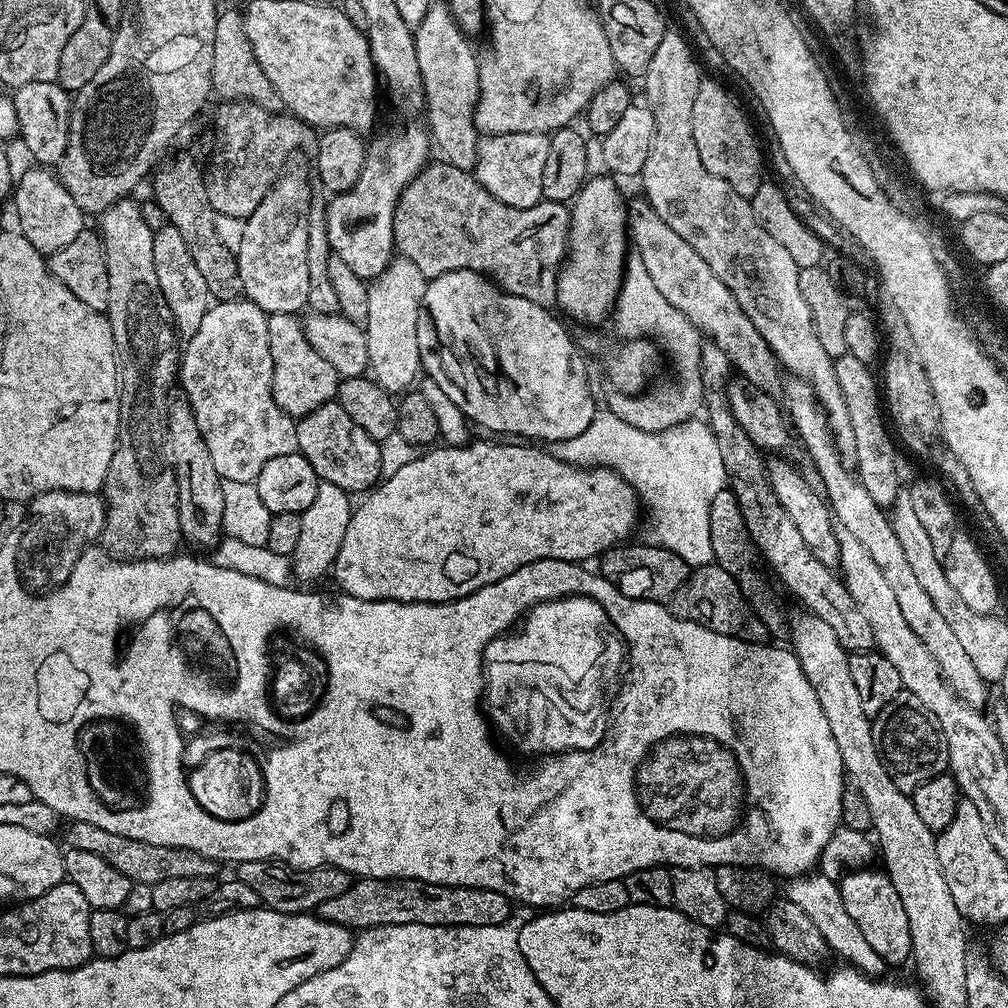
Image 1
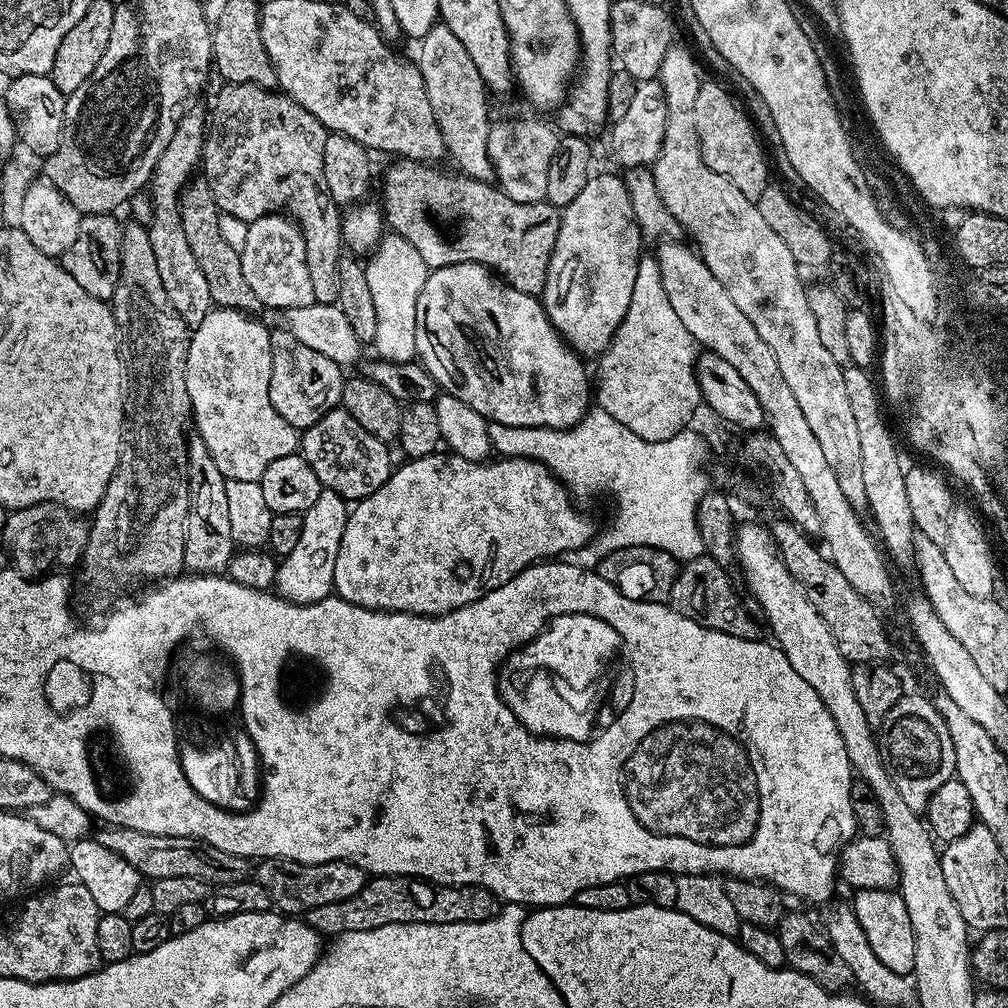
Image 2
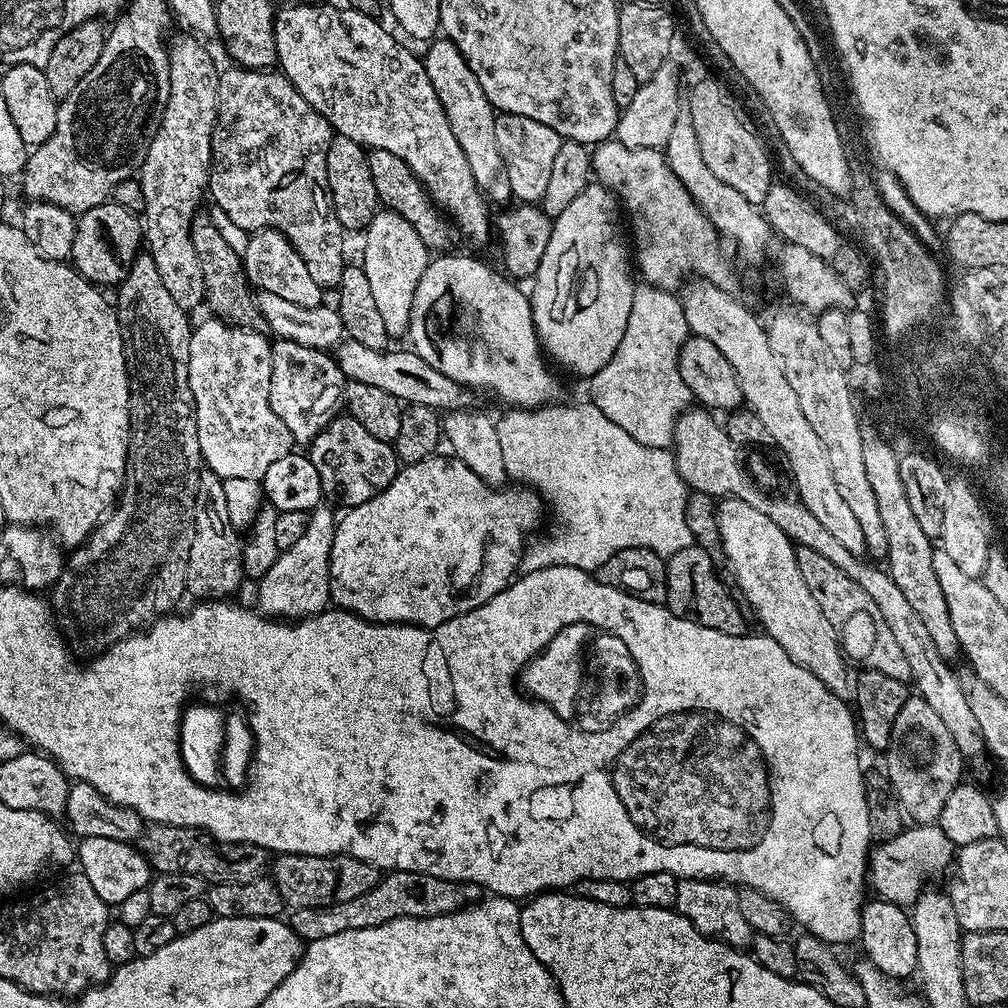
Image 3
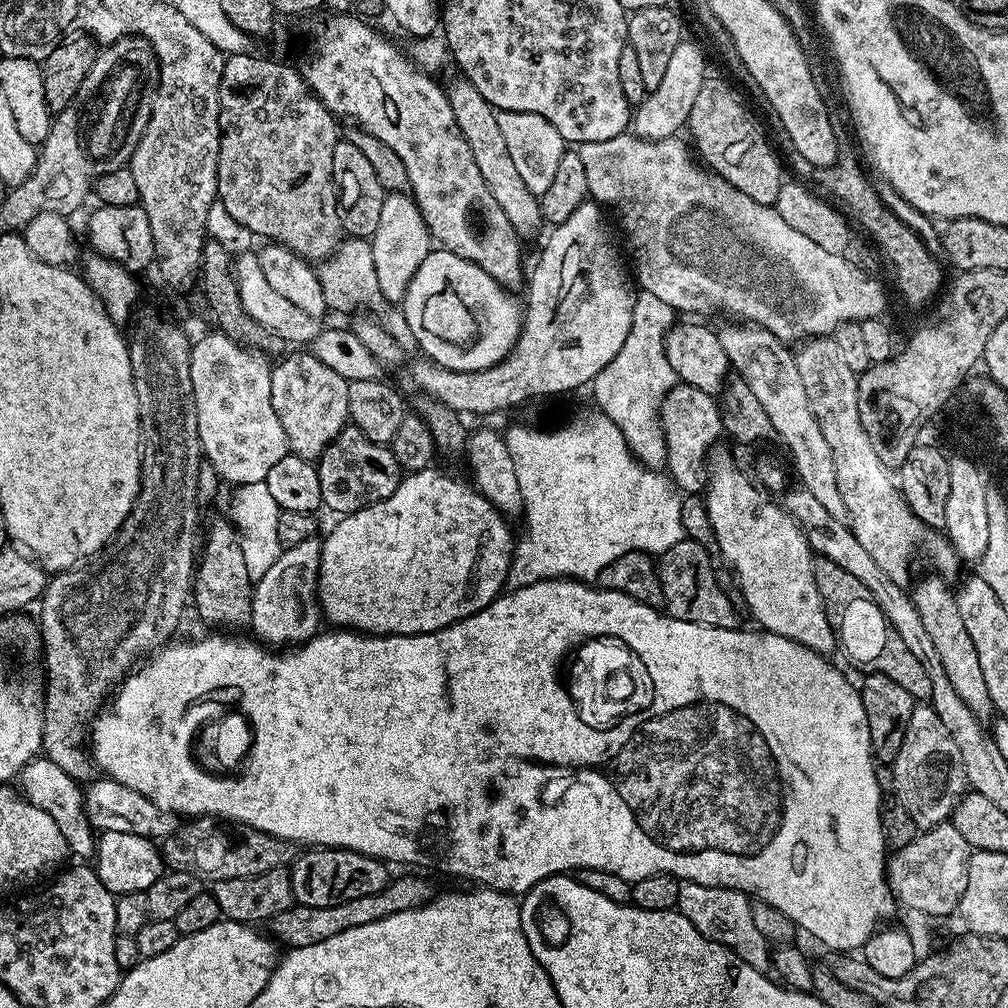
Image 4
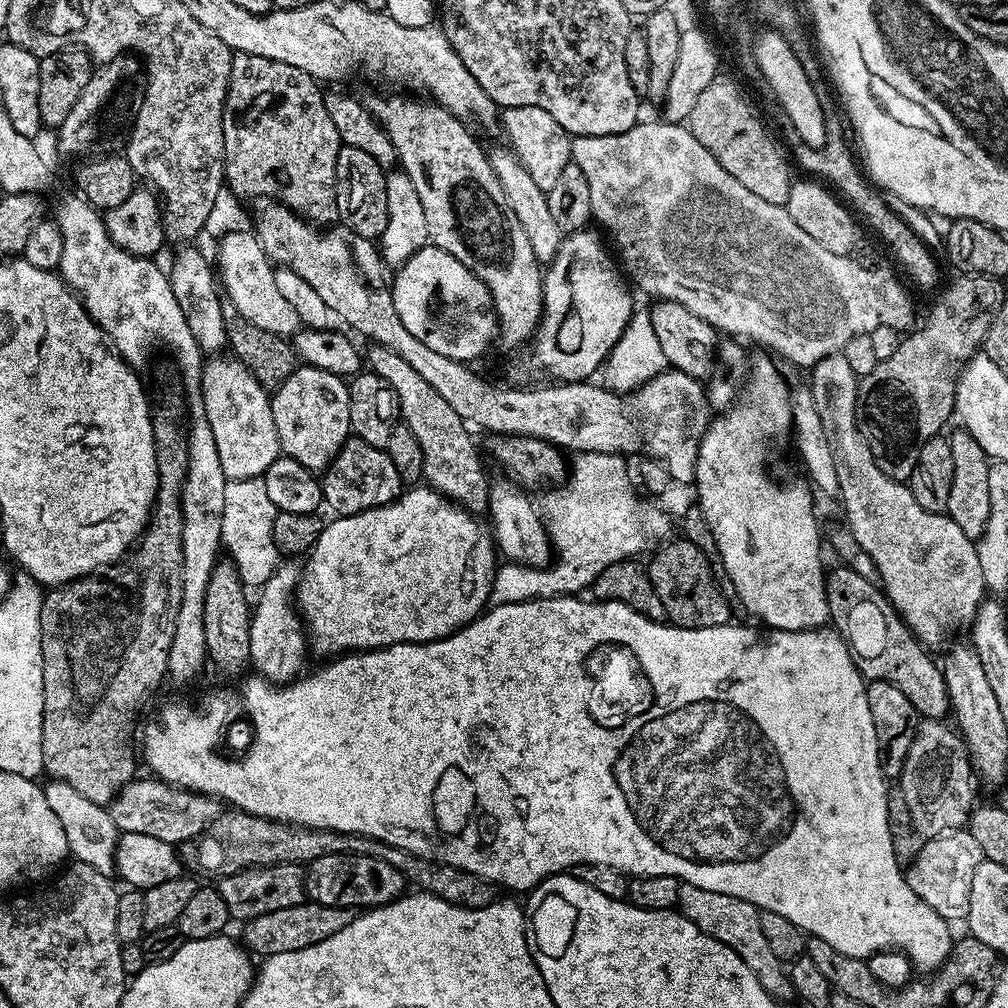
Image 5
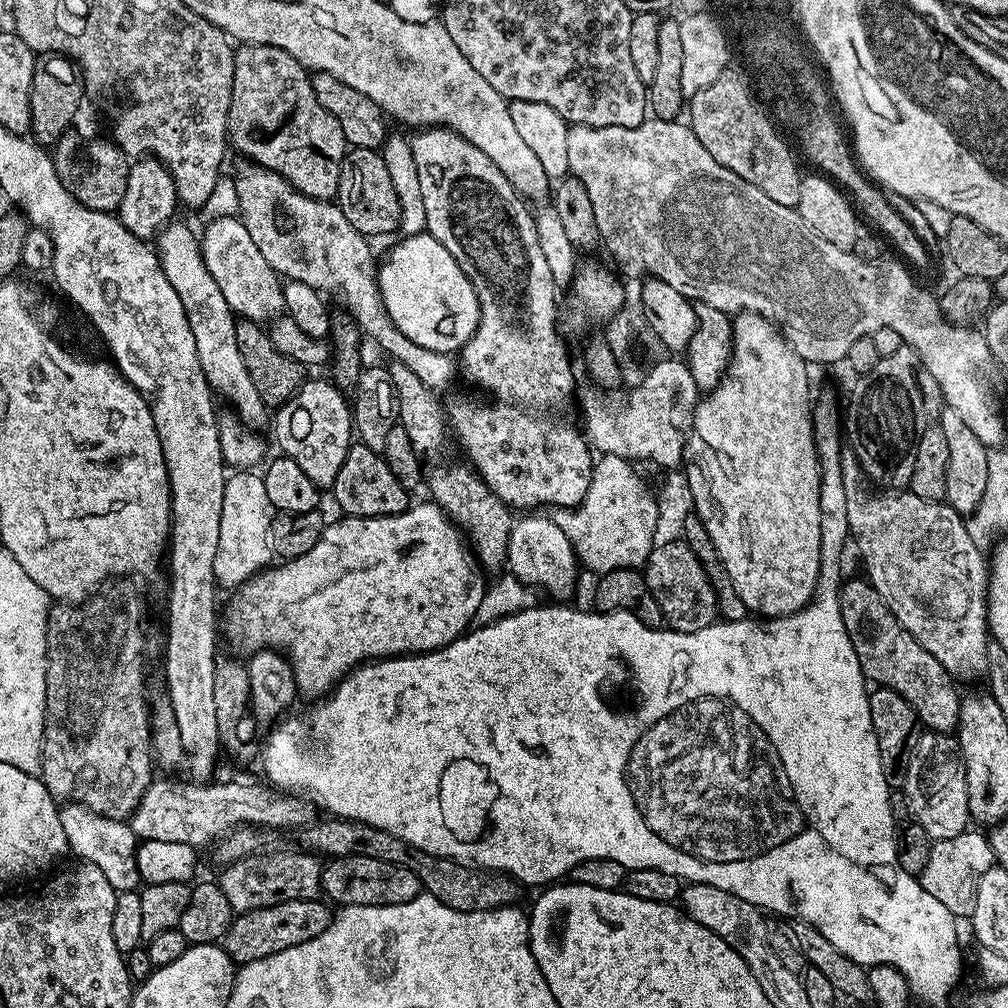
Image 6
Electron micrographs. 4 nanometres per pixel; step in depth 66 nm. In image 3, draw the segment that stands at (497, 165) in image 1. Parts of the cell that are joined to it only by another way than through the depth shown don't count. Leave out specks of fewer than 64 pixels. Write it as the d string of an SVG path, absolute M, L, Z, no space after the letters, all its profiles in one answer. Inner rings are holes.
M509 112L497 115L494 135L498 138L498 150L502 150L506 174L510 174L513 197L520 202L543 201L546 185L550 179L550 170L554 157L558 155L558 146L562 143L562 137L550 126L542 126L542 122L534 122L534 118L522 118L518 114Z

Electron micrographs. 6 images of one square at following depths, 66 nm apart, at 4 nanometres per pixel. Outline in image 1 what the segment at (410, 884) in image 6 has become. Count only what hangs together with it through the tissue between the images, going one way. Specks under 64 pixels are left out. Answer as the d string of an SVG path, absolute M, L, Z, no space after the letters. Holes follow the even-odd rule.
M241 860L235 865L235 879L246 882L254 894L258 894L261 905L275 912L294 914L295 912L315 913L316 907L329 898L335 898L354 883L350 872L340 868L290 868L279 860Z

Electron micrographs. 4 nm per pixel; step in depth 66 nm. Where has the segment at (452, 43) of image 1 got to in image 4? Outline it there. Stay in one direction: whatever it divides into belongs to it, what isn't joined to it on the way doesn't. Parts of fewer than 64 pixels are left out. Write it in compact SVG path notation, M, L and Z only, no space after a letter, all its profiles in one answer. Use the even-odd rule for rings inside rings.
M457 78L452 85L447 85L446 91L450 110L454 110L454 122L458 122L458 130L462 130L462 138L466 138L466 146L470 146L474 162L478 162L478 170L482 170L482 178L486 178L486 184L490 186L498 206L502 206L506 218L510 218L514 230L521 238L538 235L540 227L546 224L540 202L526 186L526 182L522 182L514 166L514 158L510 158L506 137L498 127L497 109L488 104L486 98L482 98L482 94L478 94L478 90L474 90L474 86L466 79Z

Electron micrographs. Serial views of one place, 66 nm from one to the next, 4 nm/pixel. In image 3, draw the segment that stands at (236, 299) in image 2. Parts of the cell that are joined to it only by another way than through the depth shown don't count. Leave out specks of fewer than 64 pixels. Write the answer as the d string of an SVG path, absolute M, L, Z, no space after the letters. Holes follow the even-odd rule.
M199 212L193 218L191 242L194 244L195 254L198 255L198 262L201 263L202 278L205 283L204 301L211 310L209 313L215 319L223 320L225 324L267 335L269 323L258 310L254 290L245 274L243 257L223 240L209 213Z

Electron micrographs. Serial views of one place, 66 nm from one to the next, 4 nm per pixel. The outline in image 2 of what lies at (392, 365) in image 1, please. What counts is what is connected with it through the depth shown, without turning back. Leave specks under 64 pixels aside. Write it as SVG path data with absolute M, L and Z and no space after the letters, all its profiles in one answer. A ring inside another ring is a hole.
M388 230L381 235L374 251L367 257L364 269L366 283L370 285L370 295L374 301L374 315L378 318L378 326L374 329L371 341L376 347L375 355L396 364L415 361L418 294L422 294L422 286L426 286L430 271L426 262L422 262L418 250L414 250L414 246L406 242L406 238Z

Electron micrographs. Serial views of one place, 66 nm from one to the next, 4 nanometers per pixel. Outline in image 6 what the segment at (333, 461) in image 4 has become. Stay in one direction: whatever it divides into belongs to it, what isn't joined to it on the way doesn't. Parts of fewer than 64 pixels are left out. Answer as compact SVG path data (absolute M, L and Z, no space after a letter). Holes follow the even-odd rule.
M359 442L353 443L352 449L346 454L346 462L342 462L338 478L334 478L330 495L336 499L336 504L344 516L358 518L393 516L410 507L409 489L404 488L402 482L398 482L398 478L394 478L390 466L386 466L383 455Z

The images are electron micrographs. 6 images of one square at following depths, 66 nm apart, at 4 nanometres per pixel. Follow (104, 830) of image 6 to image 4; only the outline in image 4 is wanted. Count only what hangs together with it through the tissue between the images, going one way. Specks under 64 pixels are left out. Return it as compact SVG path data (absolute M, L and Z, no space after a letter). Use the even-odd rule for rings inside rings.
M47 758L31 760L20 772L18 791L25 800L38 806L38 810L46 810L46 814L54 818L54 823L58 825L58 830L62 830L62 838L66 838L69 853L73 857L91 857L95 853L98 836L88 817L85 816L84 792L77 781L66 775L62 766L50 762Z

